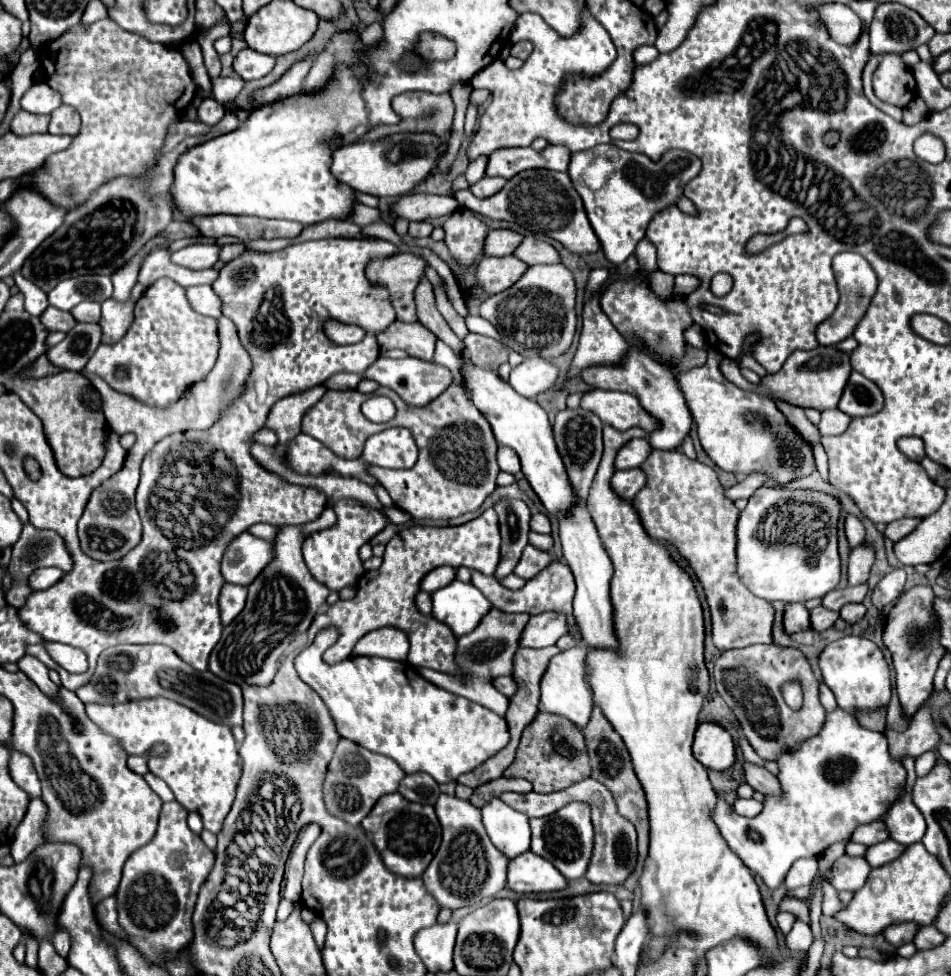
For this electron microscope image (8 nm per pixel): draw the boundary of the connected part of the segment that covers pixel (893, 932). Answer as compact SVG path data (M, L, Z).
M894 924L894 926L888 926L882 932L882 936L886 938L888 944L892 944L894 948L900 948L902 944L912 942L916 930L918 930L918 924Z

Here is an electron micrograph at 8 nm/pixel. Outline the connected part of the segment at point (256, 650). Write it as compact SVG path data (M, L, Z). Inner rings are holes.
M326 508L316 520L306 522L306 524L298 524L298 526L280 526L278 534L274 538L274 560L260 572L260 576L248 586L248 600L246 600L246 608L236 616L236 620L232 620L232 624L228 624L222 632L220 642L214 646L212 654L210 654L210 662L208 662L208 670L216 676L220 676L222 680L228 682L236 682L240 686L246 684L268 684L274 676L276 664L266 664L268 656L272 654L272 650L282 650L278 648L284 640L286 644L294 638L294 634L302 634L308 630L312 618L316 616L318 608L326 602L326 596L330 594L328 588L322 588L320 582L316 582L312 578L312 574L308 572L306 564L302 564L302 552L300 546L304 542L304 538L316 530L324 530L330 528L336 522L336 514L332 508Z

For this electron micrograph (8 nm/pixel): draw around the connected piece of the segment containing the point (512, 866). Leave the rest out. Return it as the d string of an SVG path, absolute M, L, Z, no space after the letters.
M530 850L510 860L506 882L514 892L552 892L566 886L566 878L548 860Z

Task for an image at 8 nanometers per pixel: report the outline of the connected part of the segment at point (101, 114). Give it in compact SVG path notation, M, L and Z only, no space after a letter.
M100 20L88 28L76 26L72 32L60 36L46 48L38 52L42 58L42 70L50 88L62 94L62 102L74 106L82 116L82 130L64 152L52 154L44 168L34 172L34 188L48 196L54 204L60 204L68 210L76 208L88 200L92 190L116 176L144 176L146 168L154 164L154 154L162 146L166 128L170 122L176 122L180 112L188 106L194 96L196 84L192 80L190 68L176 48L164 44L154 44L138 34L122 30L114 20Z

